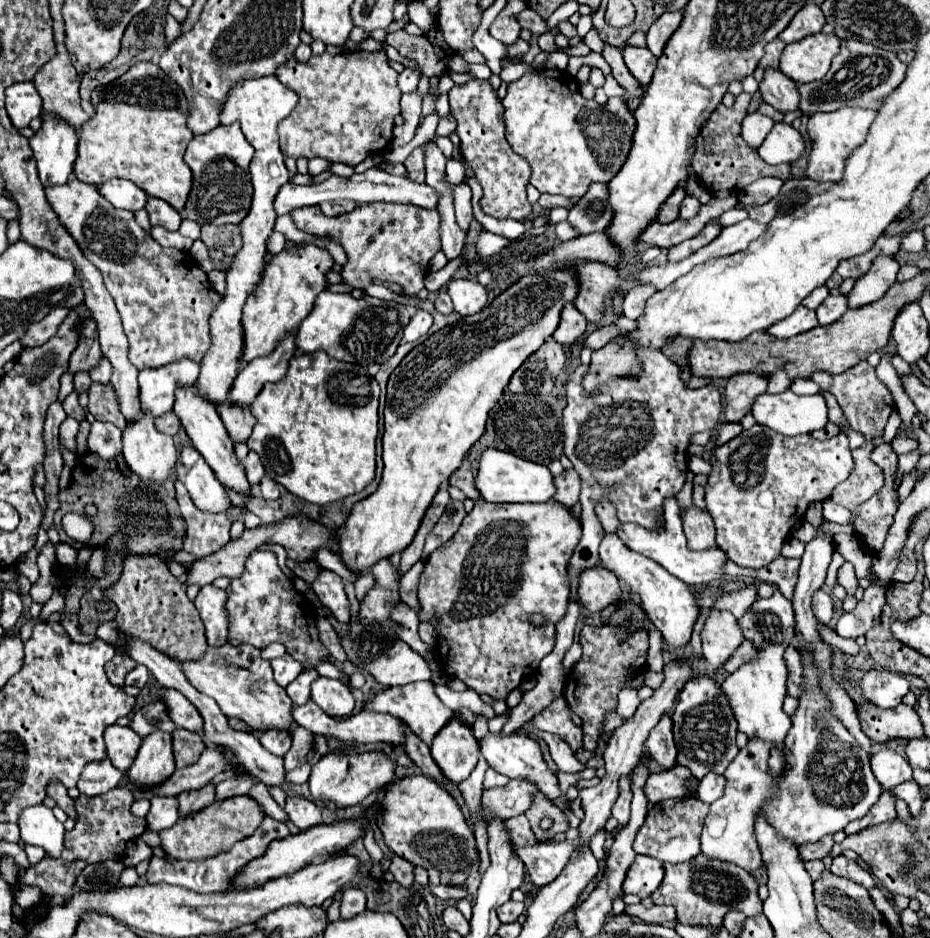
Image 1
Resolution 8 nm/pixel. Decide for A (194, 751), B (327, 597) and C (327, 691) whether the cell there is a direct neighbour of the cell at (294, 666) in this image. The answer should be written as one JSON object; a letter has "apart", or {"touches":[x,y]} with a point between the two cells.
{"A":"apart","B":"apart","C":"apart"}

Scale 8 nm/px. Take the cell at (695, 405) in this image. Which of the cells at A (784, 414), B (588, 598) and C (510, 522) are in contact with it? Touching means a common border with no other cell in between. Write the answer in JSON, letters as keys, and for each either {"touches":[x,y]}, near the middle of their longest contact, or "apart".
{"A":"apart","B":{"touches":[586,568]},"C":{"touches":[574,550]}}

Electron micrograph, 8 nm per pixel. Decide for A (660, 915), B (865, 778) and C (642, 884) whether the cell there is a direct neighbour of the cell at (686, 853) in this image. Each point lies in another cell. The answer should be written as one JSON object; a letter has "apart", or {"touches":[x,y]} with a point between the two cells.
{"A":"apart","B":{"touches":[701,829]},"C":{"touches":[651,856]}}

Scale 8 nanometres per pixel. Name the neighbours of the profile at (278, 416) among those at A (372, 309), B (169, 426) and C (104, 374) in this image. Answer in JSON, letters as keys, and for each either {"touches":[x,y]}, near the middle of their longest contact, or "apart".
{"A":{"touches":[332,356]},"B":"apart","C":"apart"}

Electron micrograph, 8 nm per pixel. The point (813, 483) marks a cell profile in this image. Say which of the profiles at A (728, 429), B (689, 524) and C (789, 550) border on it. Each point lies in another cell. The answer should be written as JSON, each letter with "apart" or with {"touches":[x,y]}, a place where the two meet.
{"A":{"touches":[730,439]},"B":{"touches":[715,528]},"C":{"touches":[782,546]}}

